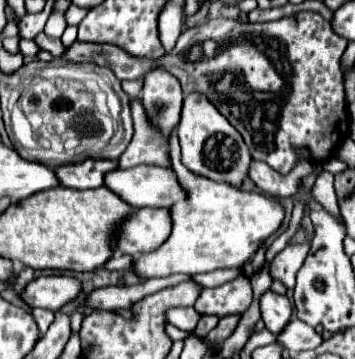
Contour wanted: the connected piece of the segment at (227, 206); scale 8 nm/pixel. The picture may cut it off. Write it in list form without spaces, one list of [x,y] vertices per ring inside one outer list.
[[[177,132],[169,138],[169,157],[173,171],[181,185],[187,189],[187,199],[175,203],[171,211],[173,231],[169,239],[155,251],[143,253],[133,269],[141,277],[167,277],[173,273],[195,275],[215,269],[231,269],[247,263],[259,245],[269,239],[283,223],[285,209],[273,197],[265,193],[245,191],[227,183],[203,179],[199,175],[187,175],[187,167],[181,163],[181,151]]]

